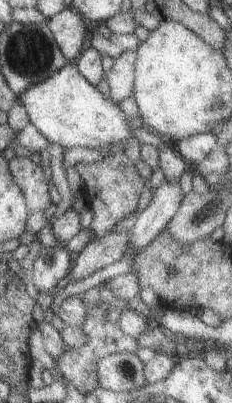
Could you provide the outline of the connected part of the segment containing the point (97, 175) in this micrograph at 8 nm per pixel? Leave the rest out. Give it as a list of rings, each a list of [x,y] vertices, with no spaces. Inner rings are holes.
[[[117,145],[101,161],[90,163],[77,161],[73,169],[83,181],[85,195],[91,197],[89,209],[93,213],[93,218],[88,229],[92,238],[99,238],[105,233],[112,232],[121,219],[137,210],[138,199],[144,189],[144,180],[135,171],[134,163]]]

